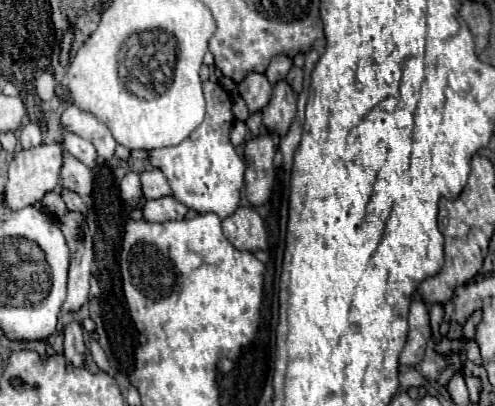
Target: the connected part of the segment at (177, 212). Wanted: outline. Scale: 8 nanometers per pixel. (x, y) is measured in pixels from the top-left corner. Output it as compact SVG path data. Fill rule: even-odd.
M173 196L147 200L143 206L143 220L147 222L167 222L167 220L181 220L187 212L187 206L179 204Z

